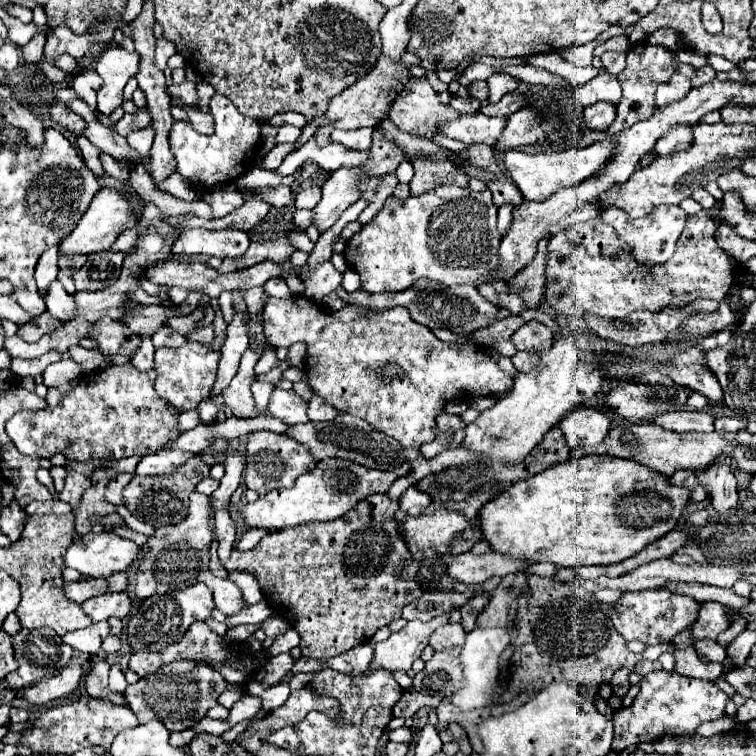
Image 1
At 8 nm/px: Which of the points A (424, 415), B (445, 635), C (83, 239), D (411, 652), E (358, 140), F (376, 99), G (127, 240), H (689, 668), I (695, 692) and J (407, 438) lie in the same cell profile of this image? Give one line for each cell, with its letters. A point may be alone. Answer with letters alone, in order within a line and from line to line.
A J
B
C
D
E
F
G
H
I

